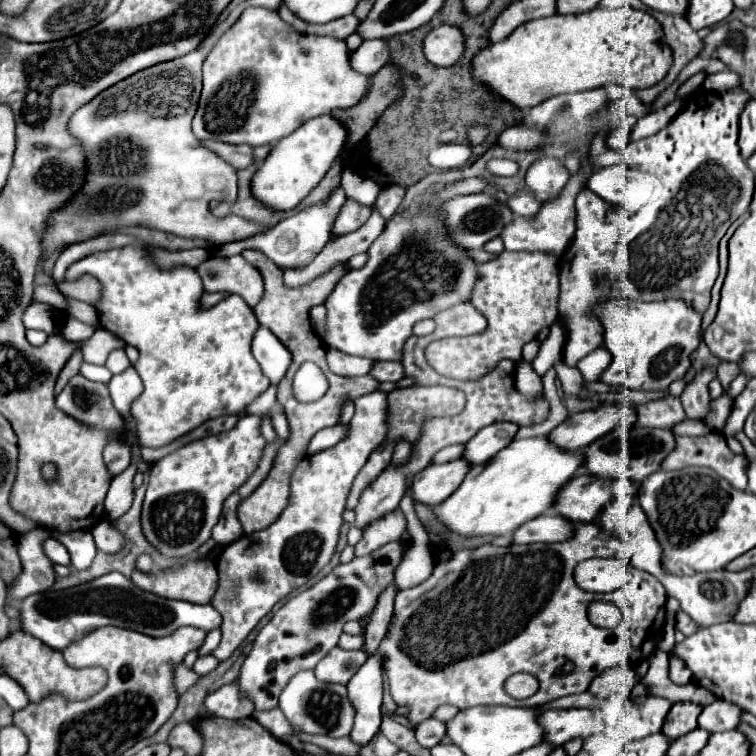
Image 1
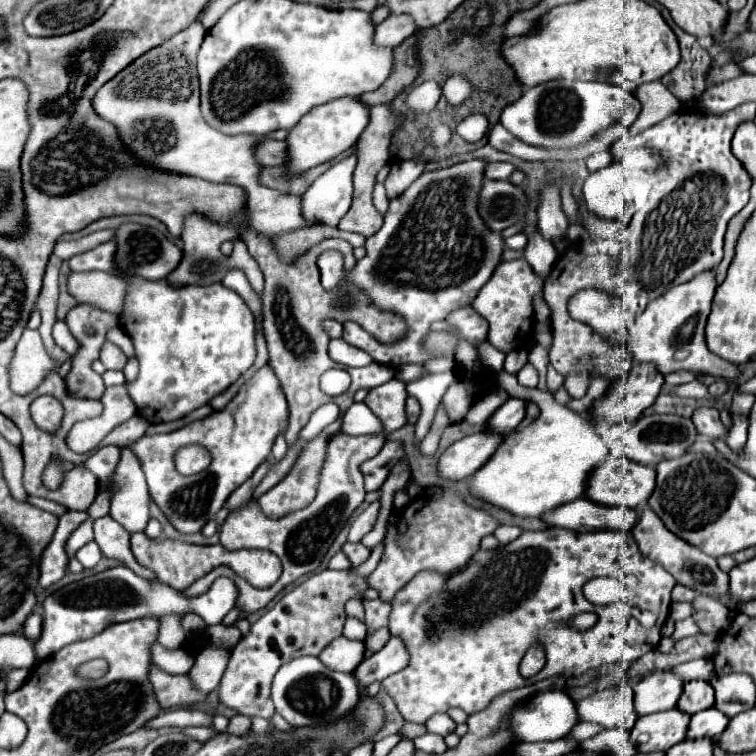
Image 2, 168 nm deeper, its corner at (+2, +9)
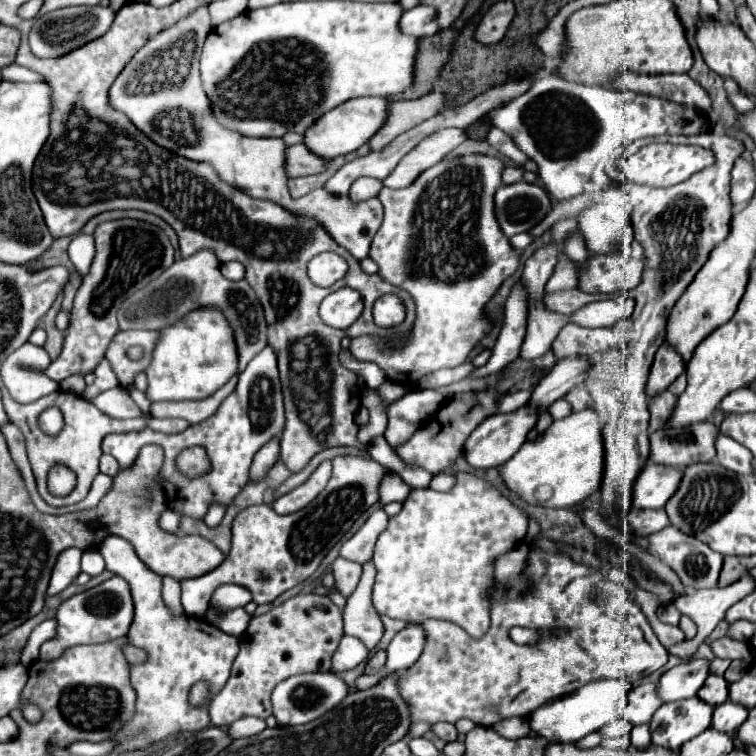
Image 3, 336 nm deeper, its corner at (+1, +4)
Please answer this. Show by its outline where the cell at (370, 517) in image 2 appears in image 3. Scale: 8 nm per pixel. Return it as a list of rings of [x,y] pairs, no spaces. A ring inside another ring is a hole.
[[[376,510],[376,512],[364,522],[364,526],[362,526],[348,542],[342,544],[342,548],[340,548],[340,558],[358,562],[358,564],[362,564],[362,566],[364,566],[366,562],[370,562],[372,552],[374,552],[376,538],[378,538],[380,532],[386,528],[388,518],[390,518],[390,516],[388,516],[384,510]]]

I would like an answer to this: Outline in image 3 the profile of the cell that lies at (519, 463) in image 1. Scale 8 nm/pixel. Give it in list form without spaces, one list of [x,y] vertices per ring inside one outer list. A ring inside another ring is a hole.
[[[592,408],[572,412],[552,426],[534,442],[522,448],[502,466],[502,478],[510,490],[518,492],[528,504],[548,508],[570,508],[600,490],[604,470],[604,444],[598,414]]]

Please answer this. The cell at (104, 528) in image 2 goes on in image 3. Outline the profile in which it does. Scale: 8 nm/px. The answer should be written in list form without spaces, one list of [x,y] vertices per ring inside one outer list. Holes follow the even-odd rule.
[[[108,536],[100,544],[98,552],[104,556],[106,568],[112,574],[124,578],[132,590],[134,620],[126,638],[128,644],[142,648],[148,654],[142,664],[130,664],[130,682],[136,690],[136,710],[134,716],[122,724],[120,732],[110,738],[116,742],[112,754],[144,750],[178,732],[200,732],[210,724],[210,716],[206,716],[208,712],[190,710],[190,686],[198,680],[206,680],[210,690],[218,692],[230,676],[240,640],[220,632],[204,618],[188,618],[186,614],[170,612],[160,594],[162,578],[142,564],[128,540],[120,536]]]

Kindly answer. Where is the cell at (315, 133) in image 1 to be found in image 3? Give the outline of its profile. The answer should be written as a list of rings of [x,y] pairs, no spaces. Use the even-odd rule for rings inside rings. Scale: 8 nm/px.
[[[368,96],[368,98],[348,100],[348,102],[340,104],[338,108],[326,112],[312,124],[312,128],[308,128],[308,132],[306,132],[304,144],[322,158],[336,158],[336,156],[350,154],[350,152],[358,150],[362,144],[366,144],[378,132],[378,128],[384,124],[386,116],[388,116],[386,98]]]

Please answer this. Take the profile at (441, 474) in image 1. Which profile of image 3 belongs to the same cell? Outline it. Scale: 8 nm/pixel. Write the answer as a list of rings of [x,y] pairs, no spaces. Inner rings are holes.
[[[526,404],[510,414],[496,414],[486,418],[466,440],[464,444],[464,458],[468,460],[470,466],[474,468],[494,468],[494,466],[502,466],[506,460],[510,460],[510,456],[514,456],[514,452],[518,452],[518,448],[524,444],[526,434],[536,426],[538,422],[538,414],[540,412],[526,412]]]

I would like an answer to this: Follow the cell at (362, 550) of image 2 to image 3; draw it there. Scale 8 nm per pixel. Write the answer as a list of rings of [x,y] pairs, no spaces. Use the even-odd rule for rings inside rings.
[[[336,558],[334,564],[332,564],[332,574],[336,578],[336,588],[340,590],[340,594],[344,598],[348,598],[354,592],[354,588],[358,586],[362,566],[358,566],[356,562],[350,562],[350,560]]]

